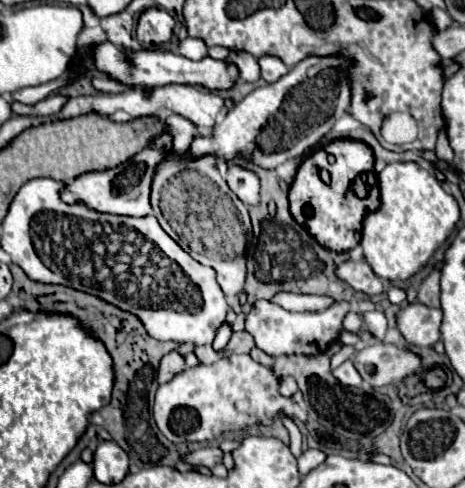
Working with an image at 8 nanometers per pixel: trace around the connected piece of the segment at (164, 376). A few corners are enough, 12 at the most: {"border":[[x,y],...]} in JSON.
{"border":[[172,351],[160,361],[158,381],[168,383],[186,369],[184,357]]}

